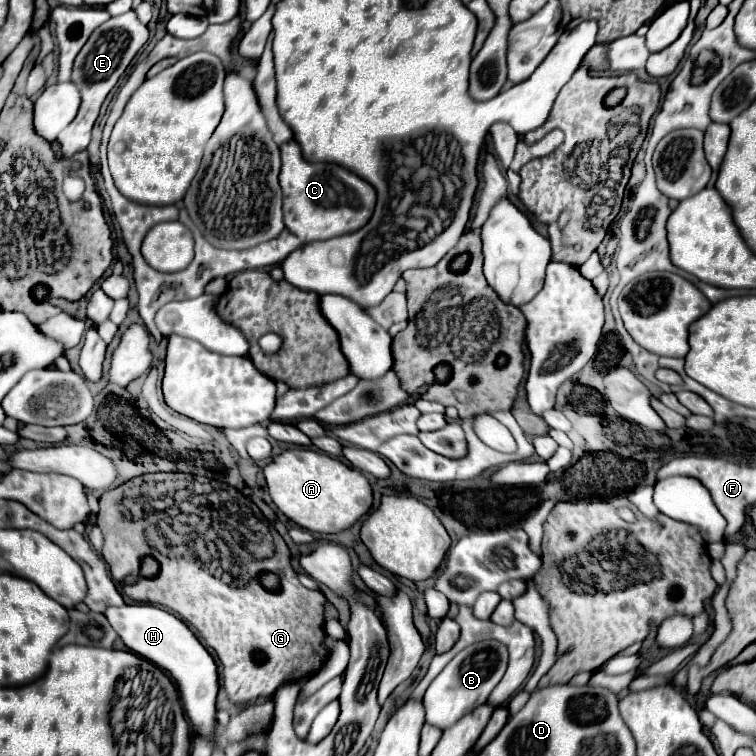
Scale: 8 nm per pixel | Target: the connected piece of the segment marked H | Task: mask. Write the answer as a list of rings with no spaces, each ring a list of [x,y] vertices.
[[[124,604],[110,610],[112,628],[126,644],[126,648],[148,662],[170,672],[174,682],[180,688],[180,698],[186,710],[186,716],[194,724],[194,730],[202,736],[212,736],[216,724],[216,694],[218,694],[218,670],[216,662],[208,650],[198,642],[190,628],[176,618],[174,614],[152,606],[152,604]]]

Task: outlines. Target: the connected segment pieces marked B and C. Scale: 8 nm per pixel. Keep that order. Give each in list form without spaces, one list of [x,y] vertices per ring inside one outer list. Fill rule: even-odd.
[[[484,640],[476,642],[468,648],[464,648],[460,654],[456,654],[450,664],[432,680],[424,694],[424,708],[426,708],[426,722],[446,730],[452,724],[456,724],[462,716],[472,712],[474,708],[482,706],[490,692],[496,688],[500,678],[506,672],[508,664],[508,650],[500,642]]]
[[[296,140],[282,144],[280,150],[282,150],[280,186],[284,192],[284,224],[290,232],[294,232],[294,236],[298,236],[302,242],[326,240],[348,232],[356,232],[370,220],[376,204],[376,192],[366,180],[358,178],[356,174],[338,164],[304,160]]]

